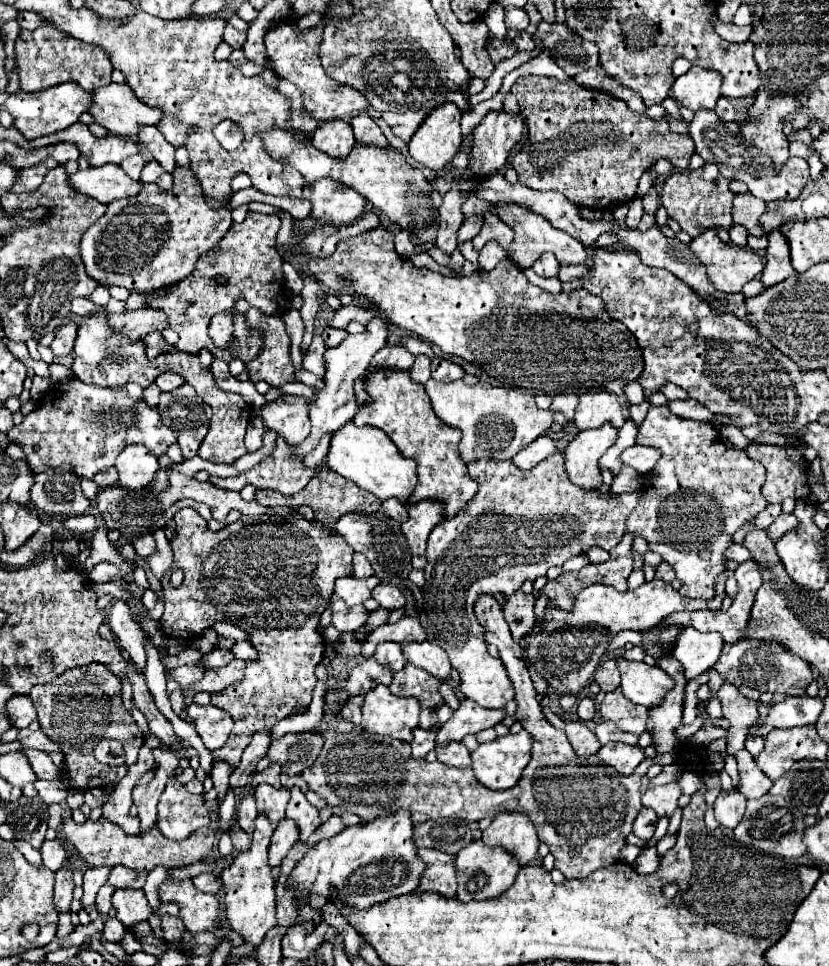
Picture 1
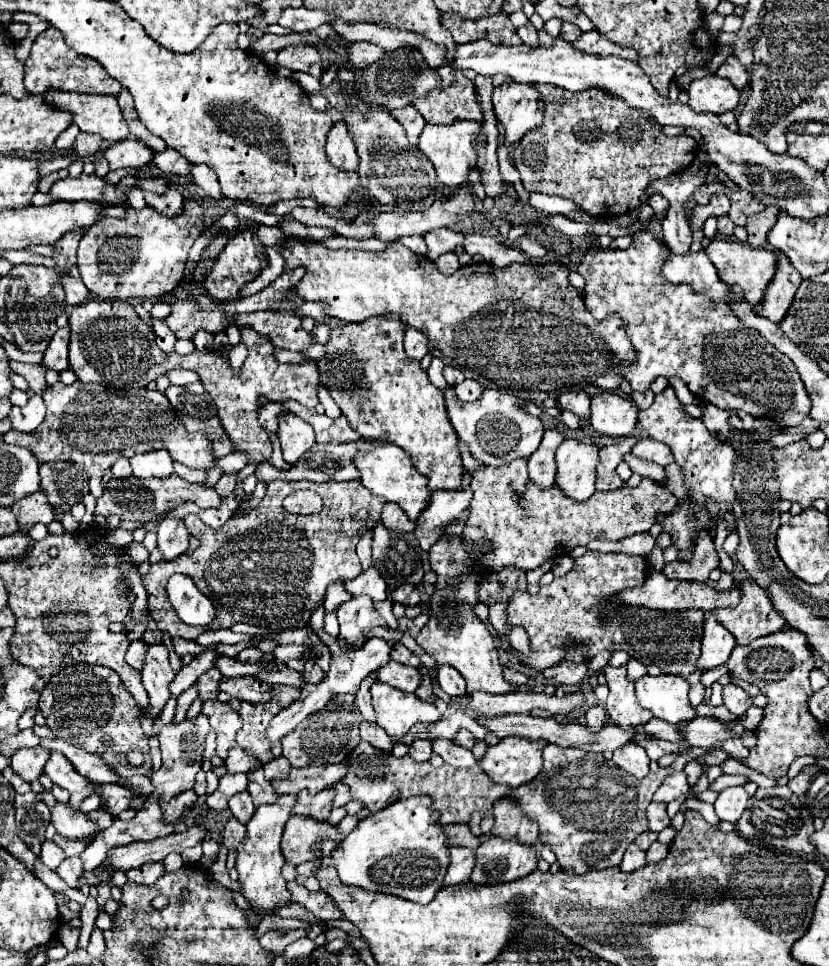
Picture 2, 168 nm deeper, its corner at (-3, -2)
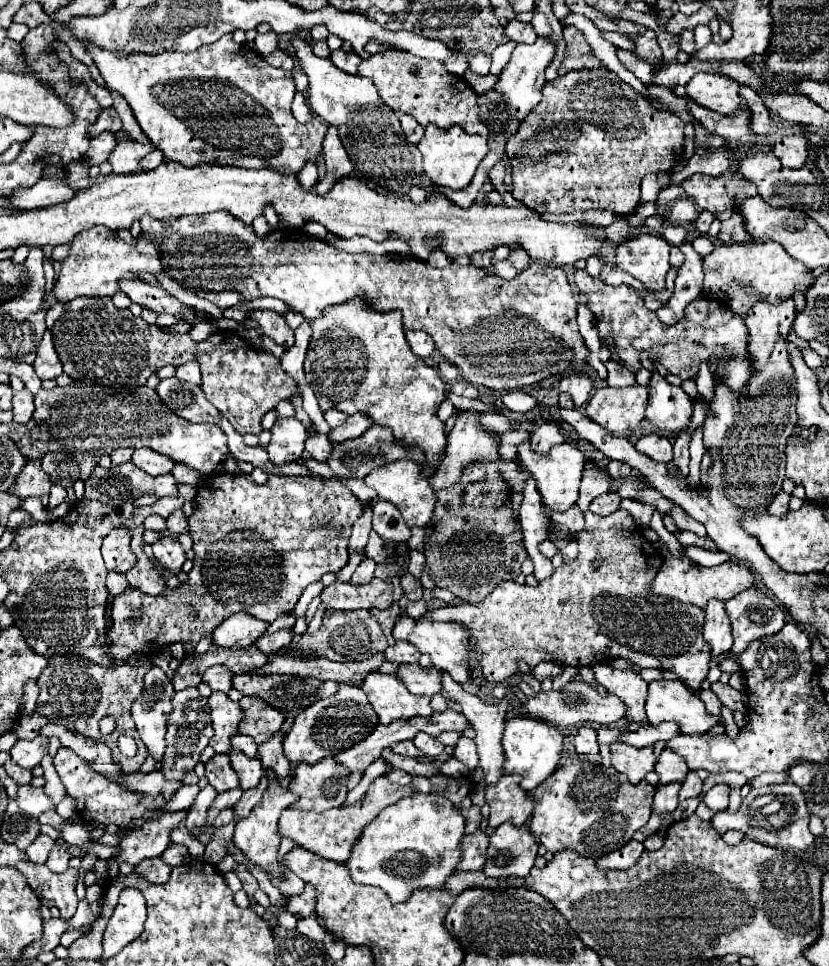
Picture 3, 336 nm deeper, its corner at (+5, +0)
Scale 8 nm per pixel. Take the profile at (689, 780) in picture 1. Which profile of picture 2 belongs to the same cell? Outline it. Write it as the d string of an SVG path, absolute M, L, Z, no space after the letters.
M721 775L715 781L709 784L709 789L721 792L722 790L732 787L732 786L740 786L747 782L750 779L745 775Z

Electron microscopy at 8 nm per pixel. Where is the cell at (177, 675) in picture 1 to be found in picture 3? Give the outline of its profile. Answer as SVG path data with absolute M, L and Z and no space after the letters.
M211 666L203 674L203 680L219 692L229 692L233 688L233 672L227 666Z

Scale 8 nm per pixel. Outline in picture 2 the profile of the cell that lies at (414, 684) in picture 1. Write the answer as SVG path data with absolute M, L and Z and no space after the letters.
M419 666L417 670L421 672L421 684L419 684L419 688L415 690L415 696L417 696L417 698L421 698L421 700L425 700L425 702L429 702L429 704L435 704L437 696L433 694L433 686L431 686L429 670L427 670L425 666Z

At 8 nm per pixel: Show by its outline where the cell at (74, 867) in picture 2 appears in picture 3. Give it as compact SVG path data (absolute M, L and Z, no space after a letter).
M57 842L53 846L53 852L49 854L49 860L47 860L47 866L53 870L53 872L63 872L69 868L69 852L67 852L67 846L63 842Z

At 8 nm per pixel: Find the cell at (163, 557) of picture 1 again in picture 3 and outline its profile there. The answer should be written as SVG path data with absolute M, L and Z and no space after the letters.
M175 510L169 518L167 518L167 530L173 534L181 534L187 530L187 516L183 514L183 510Z

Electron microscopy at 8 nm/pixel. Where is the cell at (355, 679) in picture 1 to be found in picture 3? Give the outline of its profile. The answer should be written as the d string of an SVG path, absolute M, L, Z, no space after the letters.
M401 664L399 668L401 680L405 680L405 686L413 694L423 694L423 696L433 696L441 692L441 670L429 666L421 668L419 664Z

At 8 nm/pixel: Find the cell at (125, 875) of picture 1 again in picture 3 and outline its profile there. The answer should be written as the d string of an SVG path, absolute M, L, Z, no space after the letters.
M153 858L153 860L143 860L141 864L137 864L135 872L143 880L149 880L153 884L163 884L171 876L171 866L167 866L161 858Z

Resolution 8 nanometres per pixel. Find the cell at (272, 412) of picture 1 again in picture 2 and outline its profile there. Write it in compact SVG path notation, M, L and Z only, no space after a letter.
M279 414L279 442L285 462L297 462L313 444L313 428L295 414Z

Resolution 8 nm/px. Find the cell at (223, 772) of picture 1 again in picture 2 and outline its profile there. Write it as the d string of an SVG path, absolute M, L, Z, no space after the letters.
M233 746L229 750L229 756L225 760L225 770L227 774L235 774L235 772L245 772L245 770L255 770L259 766L257 758L253 758L251 754L245 754L239 746Z

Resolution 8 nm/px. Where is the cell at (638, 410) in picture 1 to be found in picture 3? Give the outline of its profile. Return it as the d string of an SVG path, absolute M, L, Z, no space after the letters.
M593 466L585 470L585 476L581 480L581 494L579 494L579 500L577 500L577 506L581 510L589 510L591 500L609 490L609 480L605 476L601 476L601 474L603 472L593 468Z

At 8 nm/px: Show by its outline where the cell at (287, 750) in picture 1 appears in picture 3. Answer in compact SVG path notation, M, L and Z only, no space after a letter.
M341 684L337 694L319 700L295 718L291 732L283 740L283 752L291 760L291 764L317 764L317 760L323 760L325 756L335 756L337 752L343 752L345 748L351 748L353 744L365 740L365 736L369 736L377 724L379 716L371 708L365 692L361 688Z

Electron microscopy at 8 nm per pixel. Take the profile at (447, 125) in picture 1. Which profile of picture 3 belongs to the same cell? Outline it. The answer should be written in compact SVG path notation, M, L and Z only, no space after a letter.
M435 124L427 126L425 136L417 144L417 148L423 156L423 172L433 180L433 184L443 186L443 188L451 188L451 190L467 188L471 184L475 168L489 152L485 136L471 136L461 126L441 130Z

